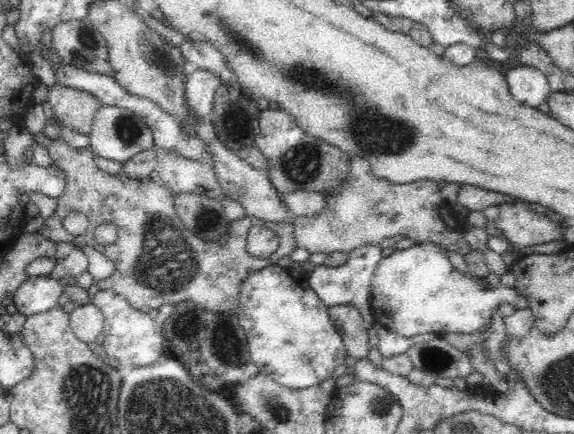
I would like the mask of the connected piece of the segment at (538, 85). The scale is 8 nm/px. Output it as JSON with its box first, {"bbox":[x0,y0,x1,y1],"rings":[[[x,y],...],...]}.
{"bbox":[503,64,551,107],"rings":[[[509,64],[503,69],[509,85],[509,92],[520,105],[537,107],[548,102],[551,96],[550,82],[539,70],[527,65]]]}

